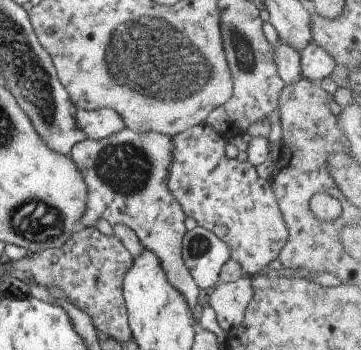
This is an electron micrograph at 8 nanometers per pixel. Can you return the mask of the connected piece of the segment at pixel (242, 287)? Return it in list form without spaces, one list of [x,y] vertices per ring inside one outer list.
[[[241,277],[233,283],[217,283],[207,303],[215,313],[216,323],[225,334],[243,320],[247,303],[252,297],[251,281]]]

